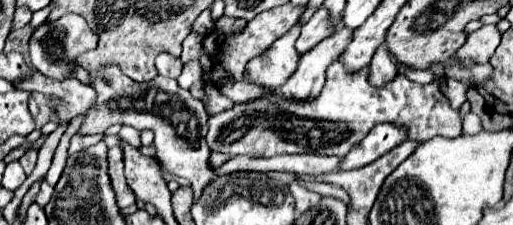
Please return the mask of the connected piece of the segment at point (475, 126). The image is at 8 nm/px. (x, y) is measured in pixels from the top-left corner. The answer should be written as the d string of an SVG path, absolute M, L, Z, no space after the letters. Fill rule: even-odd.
M467 113L465 119L463 119L463 133L465 133L465 135L475 135L475 133L479 133L479 131L483 131L479 115Z

